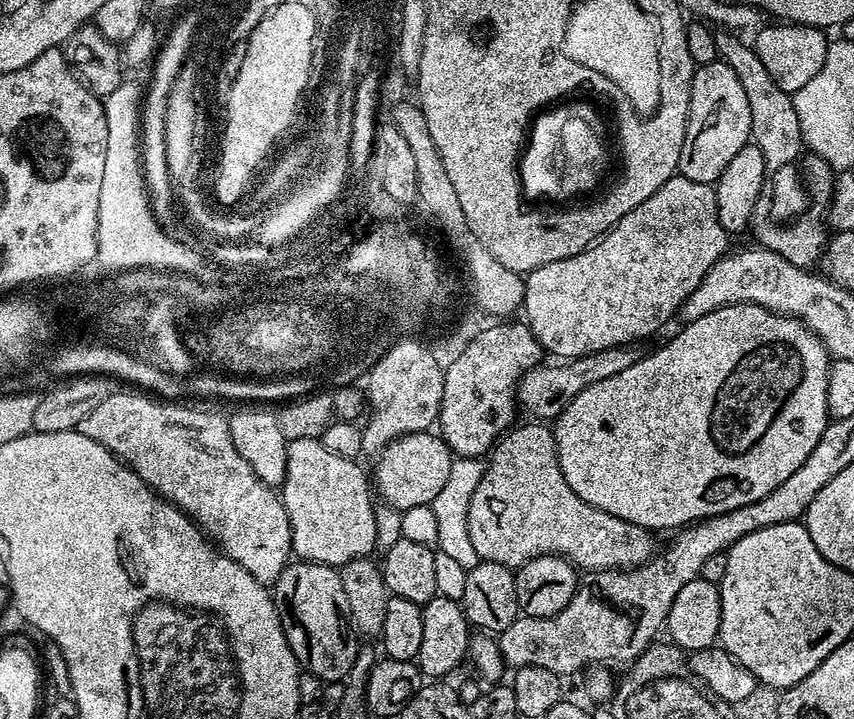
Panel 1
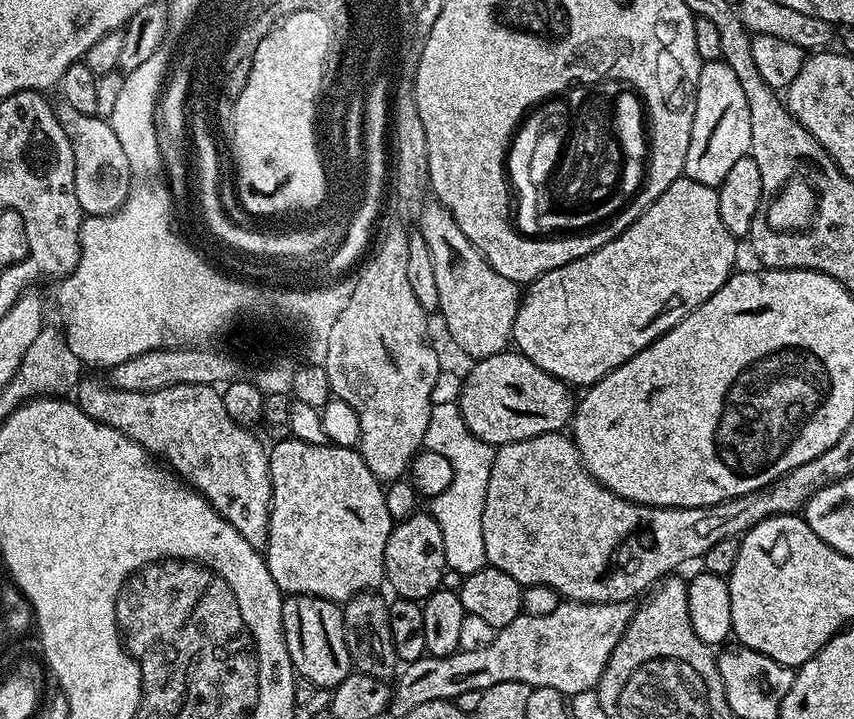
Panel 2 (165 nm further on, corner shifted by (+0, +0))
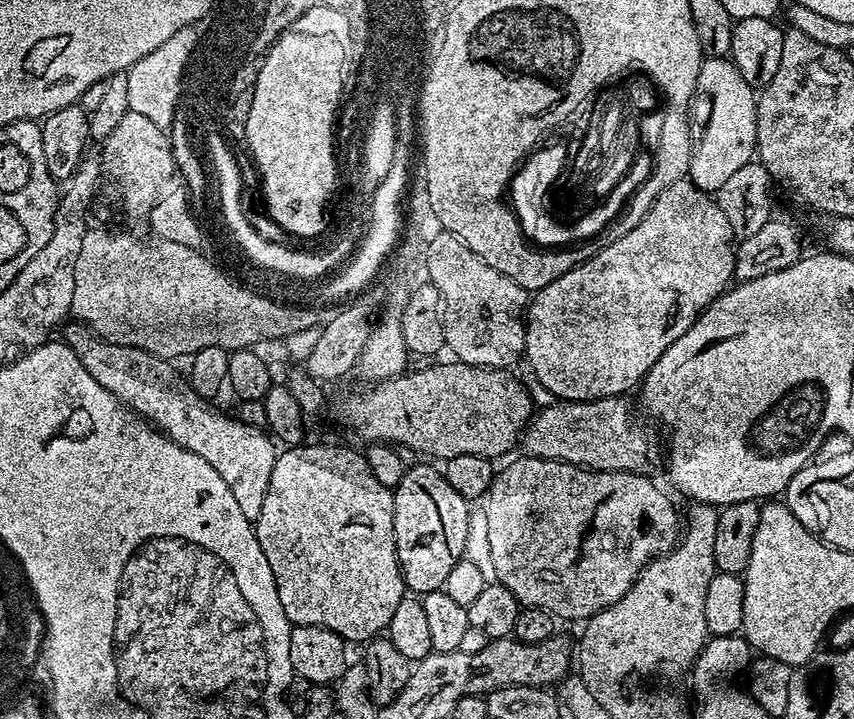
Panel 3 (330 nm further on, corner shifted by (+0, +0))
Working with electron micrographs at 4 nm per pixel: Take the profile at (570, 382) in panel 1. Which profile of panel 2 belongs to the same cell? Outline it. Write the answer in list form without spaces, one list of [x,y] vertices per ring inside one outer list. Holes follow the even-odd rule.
[[[505,350],[487,356],[485,360],[476,360],[461,384],[464,385],[460,388],[458,405],[466,426],[482,442],[493,446],[522,442],[538,434],[564,432],[571,425],[578,403],[577,397],[572,397],[573,389],[569,385],[554,378],[554,374],[546,374],[542,366],[534,366],[534,362],[530,362],[530,358],[526,358],[518,350]]]

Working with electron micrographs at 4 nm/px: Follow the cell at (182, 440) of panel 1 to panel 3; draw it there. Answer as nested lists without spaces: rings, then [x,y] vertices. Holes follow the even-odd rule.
[[[79,322],[65,323],[63,332],[63,343],[74,350],[78,362],[86,366],[90,378],[94,378],[102,390],[108,390],[121,404],[131,408],[137,416],[147,420],[175,444],[210,462],[210,466],[218,470],[222,482],[230,486],[230,494],[234,494],[242,514],[246,514],[248,520],[256,521],[258,514],[262,514],[262,502],[266,502],[270,474],[278,455],[277,445],[265,429],[238,421],[227,411],[219,412],[212,402],[196,393],[185,377],[183,380],[176,373],[172,365],[175,363],[165,357],[138,350],[134,346],[103,340]]]

